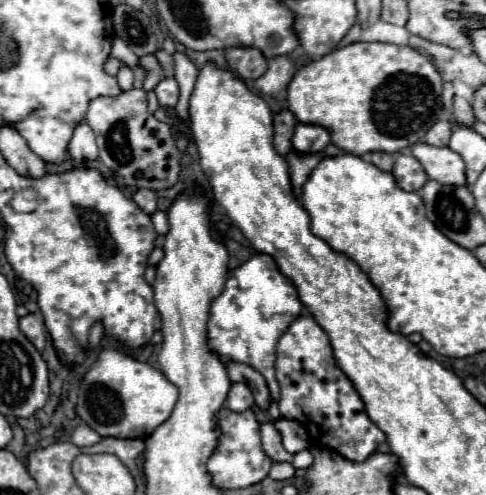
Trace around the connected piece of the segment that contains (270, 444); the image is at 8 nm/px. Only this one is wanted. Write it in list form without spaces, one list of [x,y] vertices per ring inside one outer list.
[[[265,423],[261,427],[261,447],[273,463],[283,463],[283,461],[291,463],[291,459],[293,459],[293,455],[283,449],[279,431],[273,427],[273,423]]]

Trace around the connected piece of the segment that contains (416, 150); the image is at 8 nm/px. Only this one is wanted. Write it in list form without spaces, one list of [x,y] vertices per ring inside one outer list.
[[[415,143],[411,155],[423,165],[429,179],[443,185],[465,185],[465,163],[449,147],[429,147],[427,143]]]

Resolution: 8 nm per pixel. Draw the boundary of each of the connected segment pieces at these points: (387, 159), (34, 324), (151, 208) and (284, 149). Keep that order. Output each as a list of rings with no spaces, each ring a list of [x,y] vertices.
[[[373,153],[371,155],[371,163],[375,167],[379,167],[381,171],[391,171],[395,159],[393,159],[393,155],[387,155],[387,153]]]
[[[29,313],[29,315],[21,317],[21,319],[19,319],[19,329],[21,329],[21,333],[37,347],[37,351],[43,351],[43,349],[45,349],[47,337],[45,337],[45,325],[43,325],[41,315]]]
[[[139,189],[133,195],[133,201],[141,207],[141,211],[145,211],[147,215],[153,215],[157,211],[157,193],[151,189]]]
[[[283,109],[275,115],[275,149],[279,155],[287,155],[291,151],[291,137],[295,131],[295,117],[291,111]]]

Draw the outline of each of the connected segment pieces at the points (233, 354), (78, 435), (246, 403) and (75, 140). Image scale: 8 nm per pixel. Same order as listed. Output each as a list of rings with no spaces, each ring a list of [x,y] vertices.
[[[265,253],[253,255],[249,261],[229,271],[223,293],[211,303],[211,317],[207,327],[207,345],[221,363],[245,363],[259,371],[271,391],[271,399],[279,401],[279,383],[275,379],[275,345],[287,327],[299,317],[303,305],[297,289],[285,277],[275,259]]]
[[[81,425],[81,427],[77,427],[77,429],[71,433],[71,441],[77,443],[79,447],[83,447],[83,445],[95,445],[95,443],[101,441],[101,435],[97,435],[95,431],[89,431],[89,427]]]
[[[233,383],[231,389],[229,389],[229,397],[227,397],[227,403],[225,403],[231,411],[235,413],[241,413],[241,411],[247,411],[255,405],[255,399],[249,391],[249,387],[245,387],[245,383]]]
[[[81,123],[75,127],[75,133],[69,143],[69,155],[77,163],[85,161],[95,161],[97,159],[97,145],[95,145],[95,135],[87,123]]]

